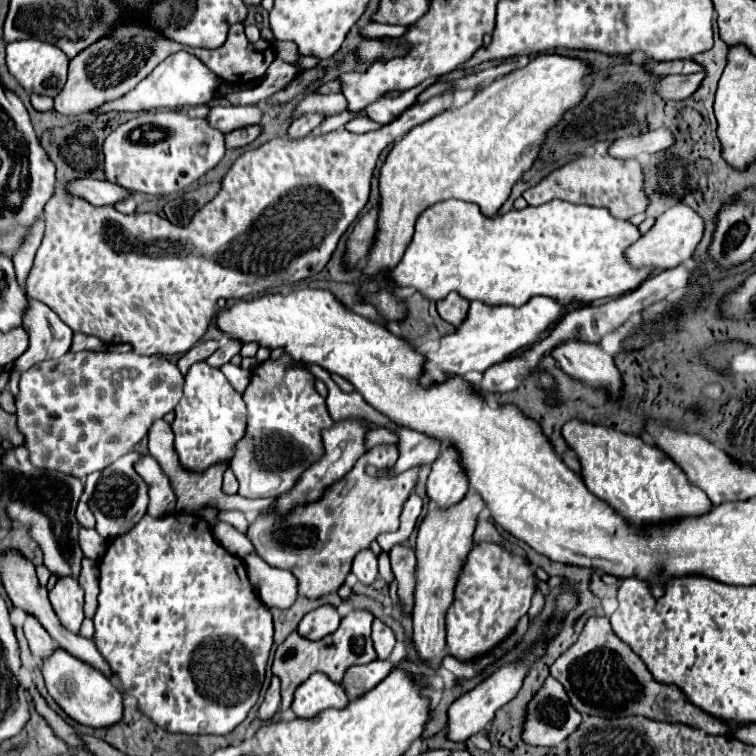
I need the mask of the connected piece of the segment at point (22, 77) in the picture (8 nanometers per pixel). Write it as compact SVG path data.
M34 38L10 42L6 46L6 66L8 72L20 82L20 86L30 94L44 94L56 98L68 80L68 56L60 48L54 48Z

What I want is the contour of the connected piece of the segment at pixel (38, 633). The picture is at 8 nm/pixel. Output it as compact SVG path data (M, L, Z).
M26 614L26 620L24 620L24 626L22 626L22 628L24 628L26 640L28 640L28 644L30 644L30 650L32 650L32 654L34 654L38 660L46 658L46 656L56 648L54 640L52 640L50 634L46 632L46 628L42 628L42 624L38 624L38 618L36 618L36 616Z

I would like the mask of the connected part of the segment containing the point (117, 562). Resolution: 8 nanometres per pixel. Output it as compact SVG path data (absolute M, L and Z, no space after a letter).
M176 512L170 516L154 518L150 514L142 516L142 520L126 534L116 536L108 542L108 548L104 556L98 560L100 568L100 594L98 594L98 610L94 614L94 644L102 658L110 664L110 670L114 674L114 680L118 682L124 696L134 696L138 700L138 712L148 716L156 726L168 732L184 732L184 734L228 734L232 732L250 712L250 708L256 704L262 682L264 682L264 670L268 662L268 654L272 648L272 614L270 608L258 600L258 594L254 592L244 562L224 550L216 540L212 538L212 530L208 522L202 518L196 518L194 514Z

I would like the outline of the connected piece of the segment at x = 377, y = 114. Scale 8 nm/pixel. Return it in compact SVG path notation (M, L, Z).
M430 78L430 80L426 80L422 86L416 86L416 88L412 88L412 90L406 90L406 92L402 92L400 96L396 96L396 98L380 98L378 102L374 102L374 104L370 104L370 106L366 106L364 110L360 110L360 112L350 112L350 116L366 116L366 118L370 118L370 120L374 120L374 122L378 122L378 124L388 124L388 122L392 122L396 116L400 116L410 104L414 104L414 98L424 90L424 88L428 88L432 82L434 82L436 78Z

